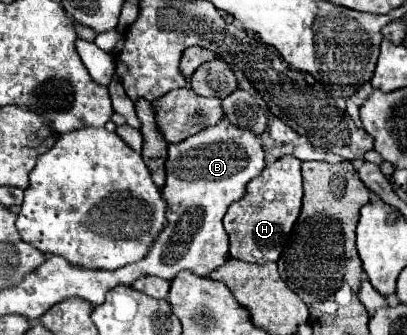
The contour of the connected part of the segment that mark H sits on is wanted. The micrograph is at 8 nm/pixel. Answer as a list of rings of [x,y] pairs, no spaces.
[[[284,155],[278,161],[264,167],[264,171],[248,183],[246,195],[232,203],[224,215],[224,229],[230,237],[230,257],[250,261],[250,263],[268,263],[278,261],[292,225],[300,215],[302,203],[302,175],[300,161],[292,155]]]

